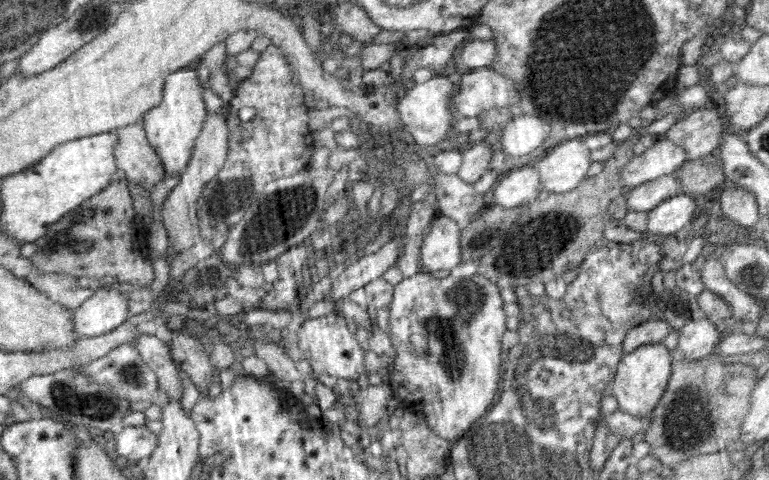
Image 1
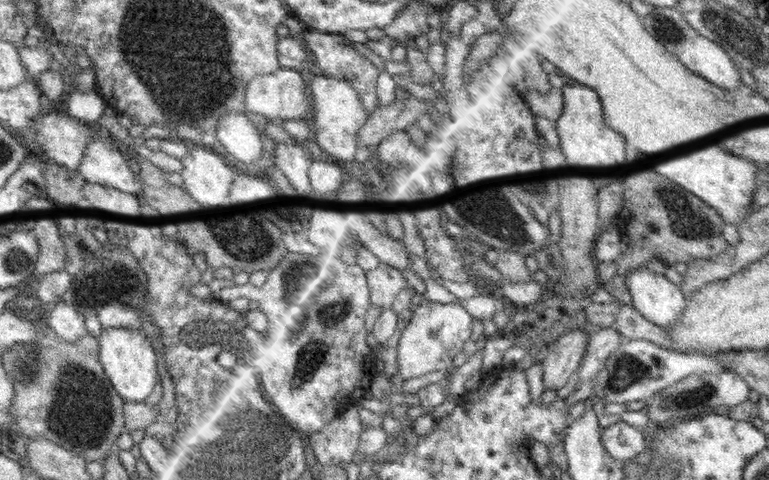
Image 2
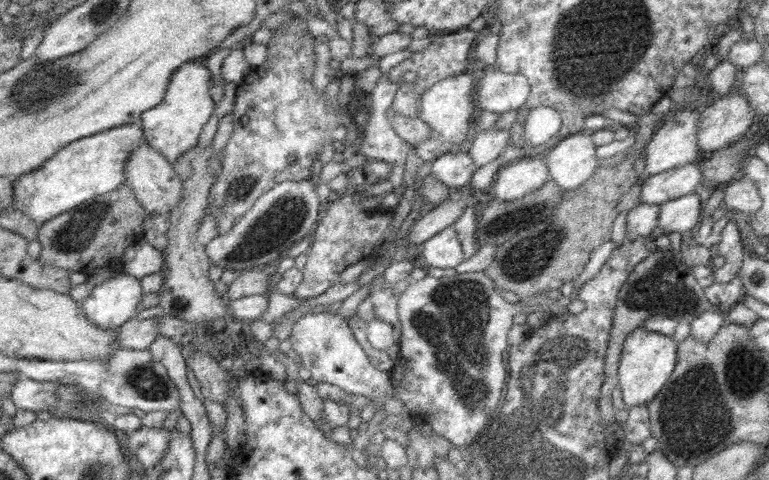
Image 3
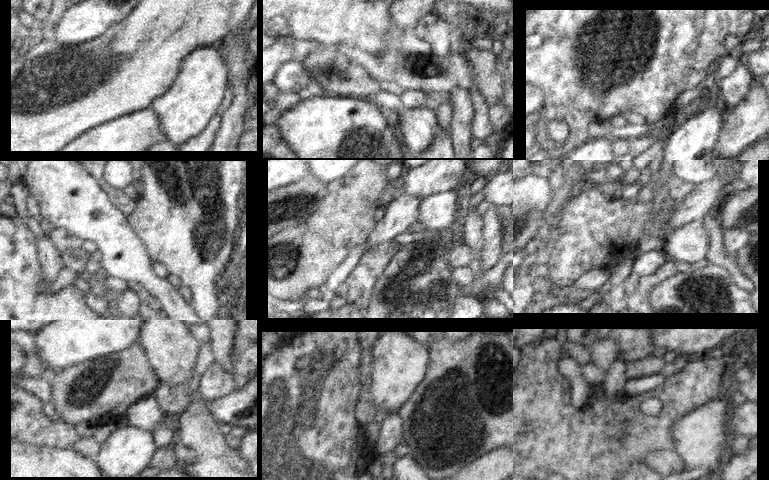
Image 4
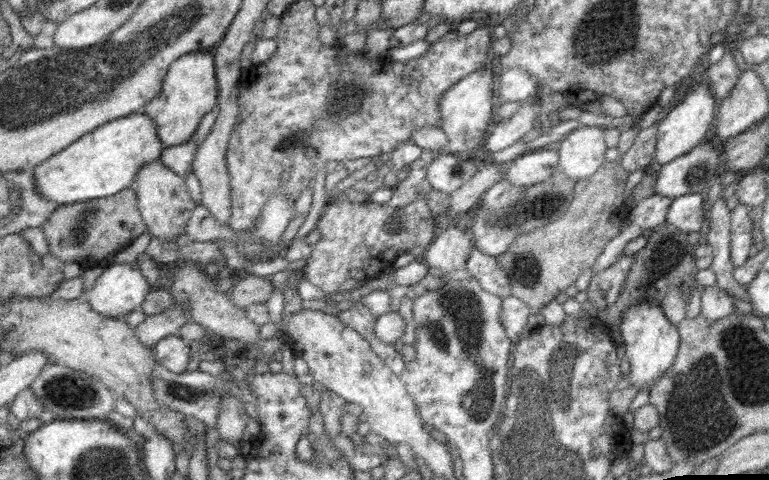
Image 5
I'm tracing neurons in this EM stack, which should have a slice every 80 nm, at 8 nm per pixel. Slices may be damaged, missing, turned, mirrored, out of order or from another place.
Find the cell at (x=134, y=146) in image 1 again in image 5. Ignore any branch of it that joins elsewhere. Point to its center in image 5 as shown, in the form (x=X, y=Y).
(x=163, y=200)

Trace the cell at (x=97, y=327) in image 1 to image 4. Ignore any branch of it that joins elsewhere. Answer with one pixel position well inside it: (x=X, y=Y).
(x=126, y=453)

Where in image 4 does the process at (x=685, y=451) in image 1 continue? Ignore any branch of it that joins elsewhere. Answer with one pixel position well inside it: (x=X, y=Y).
(x=475, y=398)

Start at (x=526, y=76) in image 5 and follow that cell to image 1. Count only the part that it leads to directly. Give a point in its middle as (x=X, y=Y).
(x=481, y=90)

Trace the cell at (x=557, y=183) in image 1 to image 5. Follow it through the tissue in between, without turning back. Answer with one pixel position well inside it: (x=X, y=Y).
(x=579, y=155)

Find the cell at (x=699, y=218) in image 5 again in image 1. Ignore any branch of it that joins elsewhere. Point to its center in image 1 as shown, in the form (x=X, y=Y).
(x=674, y=216)

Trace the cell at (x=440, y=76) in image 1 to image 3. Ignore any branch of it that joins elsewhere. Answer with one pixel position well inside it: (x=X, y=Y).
(x=448, y=107)

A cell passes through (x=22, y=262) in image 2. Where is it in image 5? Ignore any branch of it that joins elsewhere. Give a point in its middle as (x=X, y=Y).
(x=767, y=293)

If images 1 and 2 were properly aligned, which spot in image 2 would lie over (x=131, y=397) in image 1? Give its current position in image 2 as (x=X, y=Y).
(x=632, y=393)

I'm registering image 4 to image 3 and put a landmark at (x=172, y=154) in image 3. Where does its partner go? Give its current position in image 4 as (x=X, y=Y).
(x=182, y=144)

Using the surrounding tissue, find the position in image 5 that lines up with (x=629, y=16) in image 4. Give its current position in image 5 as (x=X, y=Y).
(x=616, y=7)

